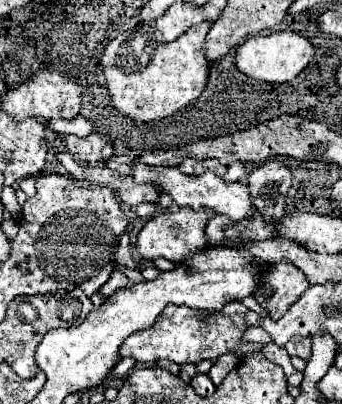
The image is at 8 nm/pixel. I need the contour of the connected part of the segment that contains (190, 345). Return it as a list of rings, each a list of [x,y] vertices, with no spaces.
[[[171,304],[159,314],[155,326],[151,330],[143,330],[133,334],[123,342],[121,358],[133,356],[139,364],[153,364],[161,358],[167,358],[177,364],[197,364],[199,360],[215,362],[219,356],[233,352],[235,356],[245,356],[249,352],[259,352],[263,344],[243,342],[243,332],[247,330],[245,314],[211,314],[205,320],[197,318],[197,312],[187,306]]]

